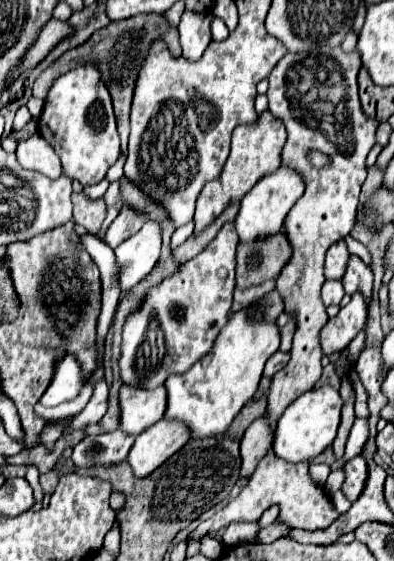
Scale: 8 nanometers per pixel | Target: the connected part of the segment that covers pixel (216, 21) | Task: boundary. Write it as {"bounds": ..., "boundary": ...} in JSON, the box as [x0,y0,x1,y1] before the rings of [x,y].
{"bounds":[211,17,229,41],"boundary":[[[213,17],[213,21],[211,21],[211,37],[213,37],[213,41],[223,41],[227,35],[229,35],[229,31],[227,31],[225,21],[221,17]]]}

